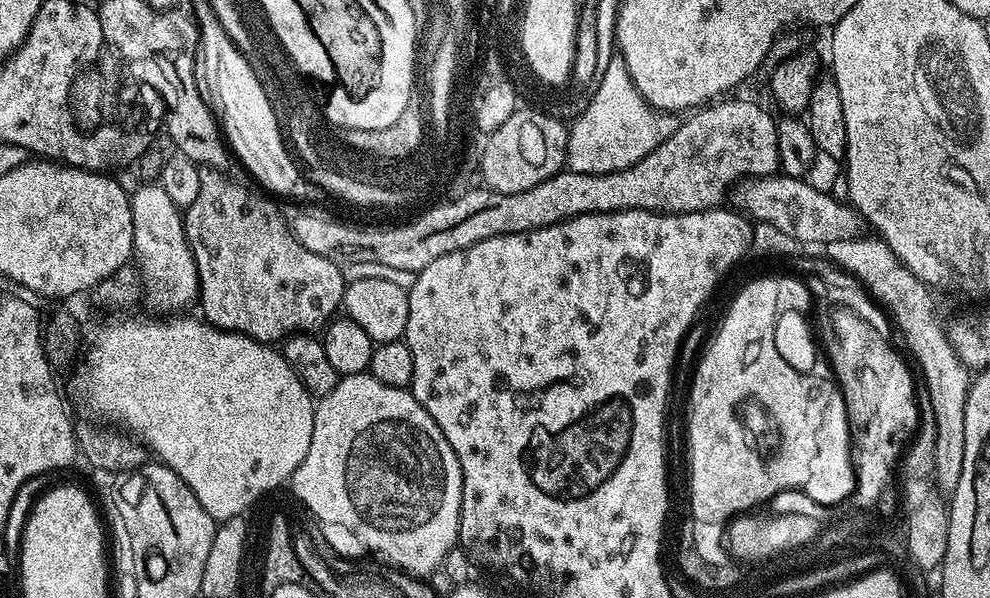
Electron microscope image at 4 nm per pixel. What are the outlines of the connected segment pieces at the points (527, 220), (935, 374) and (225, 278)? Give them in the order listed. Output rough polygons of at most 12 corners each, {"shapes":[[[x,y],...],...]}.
{"shapes":[[[752,100],[701,106],[632,168],[472,190],[480,240],[595,212],[705,212],[779,169]],[[883,240],[836,242],[922,366],[937,426],[934,484],[966,454],[970,369],[921,282]],[[201,167],[183,213],[203,319],[275,345],[323,329],[341,265]]]}

